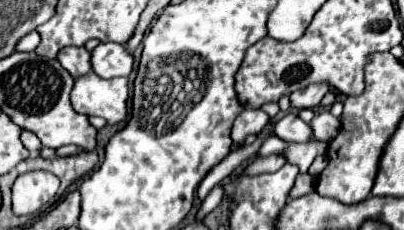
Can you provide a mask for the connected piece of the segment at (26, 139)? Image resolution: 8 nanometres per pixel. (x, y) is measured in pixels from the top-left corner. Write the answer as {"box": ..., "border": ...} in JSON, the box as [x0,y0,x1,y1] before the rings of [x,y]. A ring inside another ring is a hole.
{"box":[21,131,43,157],"border":[[[25,131],[23,135],[21,135],[21,141],[23,141],[23,145],[29,149],[29,153],[35,157],[35,155],[39,155],[39,151],[43,149],[43,145],[41,145],[41,141],[31,133],[31,131]]]}

